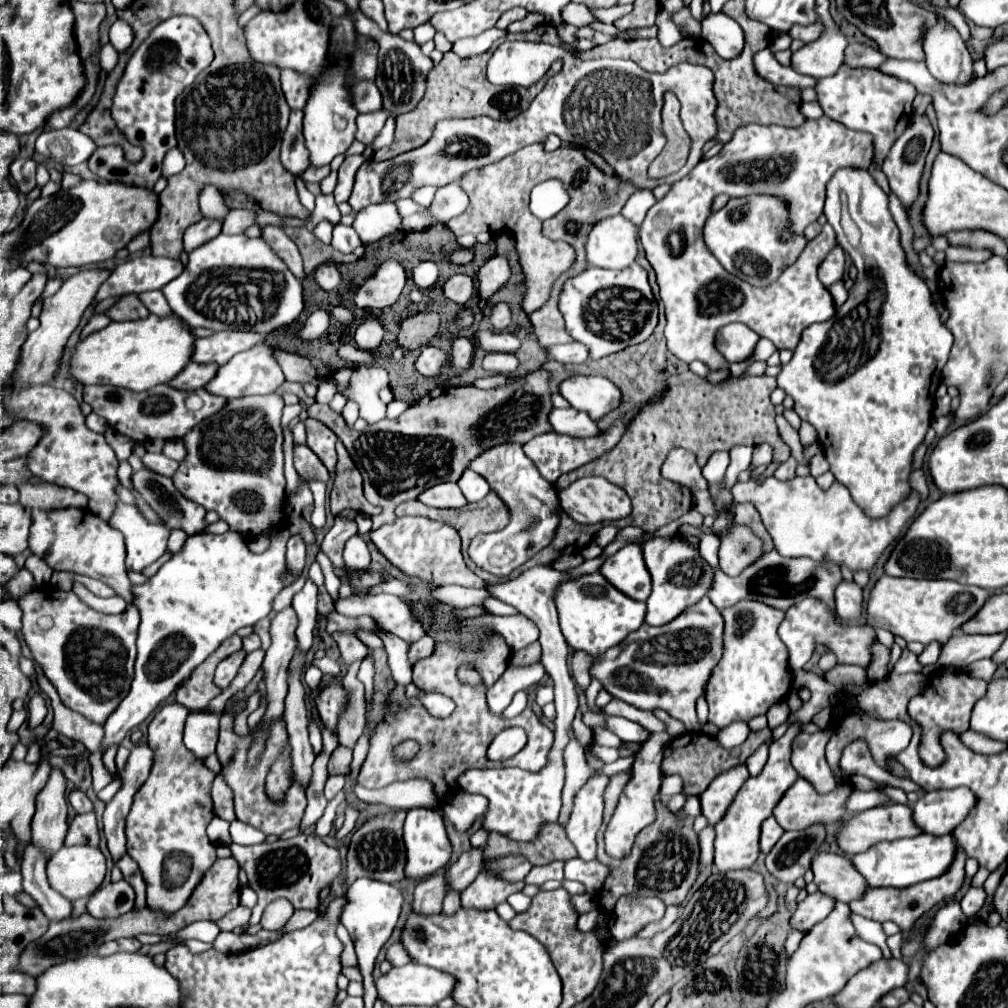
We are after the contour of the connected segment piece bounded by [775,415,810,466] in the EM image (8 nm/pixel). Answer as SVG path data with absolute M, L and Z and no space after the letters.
M777 415L775 420L781 438L790 447L791 455L796 458L800 465L809 466L809 461L807 461L803 455L803 446L800 442L798 431L787 422L783 415Z

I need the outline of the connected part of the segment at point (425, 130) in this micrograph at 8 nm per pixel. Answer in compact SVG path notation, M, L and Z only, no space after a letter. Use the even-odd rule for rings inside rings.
M500 40L484 54L474 56L474 58L458 58L452 52L444 54L442 62L436 64L426 78L426 94L422 96L422 100L418 102L418 106L408 112L402 114L396 120L396 134L394 134L394 142L390 146L380 148L378 152L374 152L372 160L374 162L384 162L390 158L396 158L402 152L414 150L418 146L422 146L426 140L430 140L434 124L438 120L444 118L476 118L476 116L490 116L490 118L498 118L498 120L510 120L518 114L522 114L530 102L534 100L534 96L542 90L550 76L558 73L562 68L560 60L554 62L550 69L546 72L542 79L538 80L536 84L532 84L530 88L510 88L510 86L494 86L492 82L488 82L486 78L486 64L492 56L492 52L496 50L496 46L500 44Z

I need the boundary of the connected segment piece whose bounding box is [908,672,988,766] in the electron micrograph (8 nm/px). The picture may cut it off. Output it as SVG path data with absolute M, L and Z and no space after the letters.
M936 672L934 682L928 686L928 690L910 700L908 712L922 726L920 756L928 766L938 766L938 764L944 762L944 752L942 752L942 746L938 742L942 730L952 730L956 734L968 730L968 720L970 720L972 706L974 706L976 700L980 700L980 696L986 694L986 686L988 686L988 682L972 678L964 672L954 672L954 674Z

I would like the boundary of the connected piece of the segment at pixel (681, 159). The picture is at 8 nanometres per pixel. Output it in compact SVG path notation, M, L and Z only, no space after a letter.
M666 94L664 108L662 108L662 124L664 124L664 134L668 142L662 154L648 168L648 174L652 178L662 178L678 172L686 164L688 152L690 152L690 138L682 128L682 122L678 116L678 100L674 94Z

